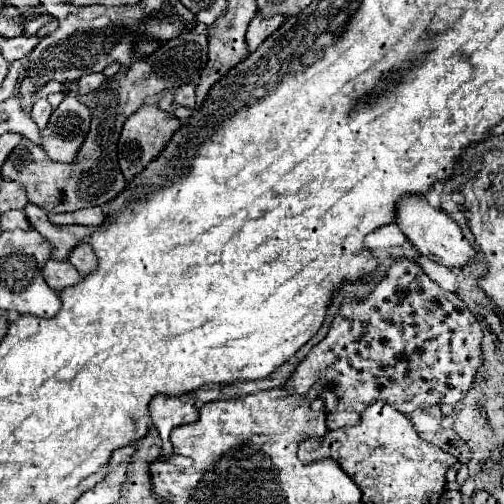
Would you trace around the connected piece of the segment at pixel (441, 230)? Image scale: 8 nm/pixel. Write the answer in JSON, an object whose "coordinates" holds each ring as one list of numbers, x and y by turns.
{"coordinates":[[411,195,405,197,397,205,397,225,407,235,407,239,421,251,421,255,429,257,431,261,449,267,449,269,461,269,475,261,475,249,469,245,469,241,463,237,459,225,443,211,433,209,425,197]]}

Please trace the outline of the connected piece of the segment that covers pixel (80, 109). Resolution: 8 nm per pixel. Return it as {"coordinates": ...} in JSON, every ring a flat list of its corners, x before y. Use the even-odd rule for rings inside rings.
{"coordinates":[[73,95,61,101,61,105,53,111,47,129,41,131,43,151,59,163,73,163,77,159,77,151,81,149,91,123,89,109,79,103]]}

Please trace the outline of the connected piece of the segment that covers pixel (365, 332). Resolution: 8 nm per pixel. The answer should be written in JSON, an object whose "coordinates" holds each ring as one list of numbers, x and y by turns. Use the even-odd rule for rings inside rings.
{"coordinates":[[401,257,391,265,385,279,365,301,345,301,341,305,327,337,295,367,283,389,287,389,287,393,307,393,315,383,321,383,321,393,311,407,323,413,363,413,371,403,381,399,411,417,417,409,429,409,443,403,451,405,463,399,475,381,477,369,483,365,481,339,481,325,465,303,455,293,449,293,431,281,419,263]]}

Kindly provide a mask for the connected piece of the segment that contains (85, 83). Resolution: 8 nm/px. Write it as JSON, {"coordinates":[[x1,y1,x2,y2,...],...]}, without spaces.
{"coordinates":[[93,73,93,75,81,77,79,79,79,93,87,95,89,91,95,91,97,87,101,87,101,83,105,83,105,81,107,81,107,77,103,73]]}

